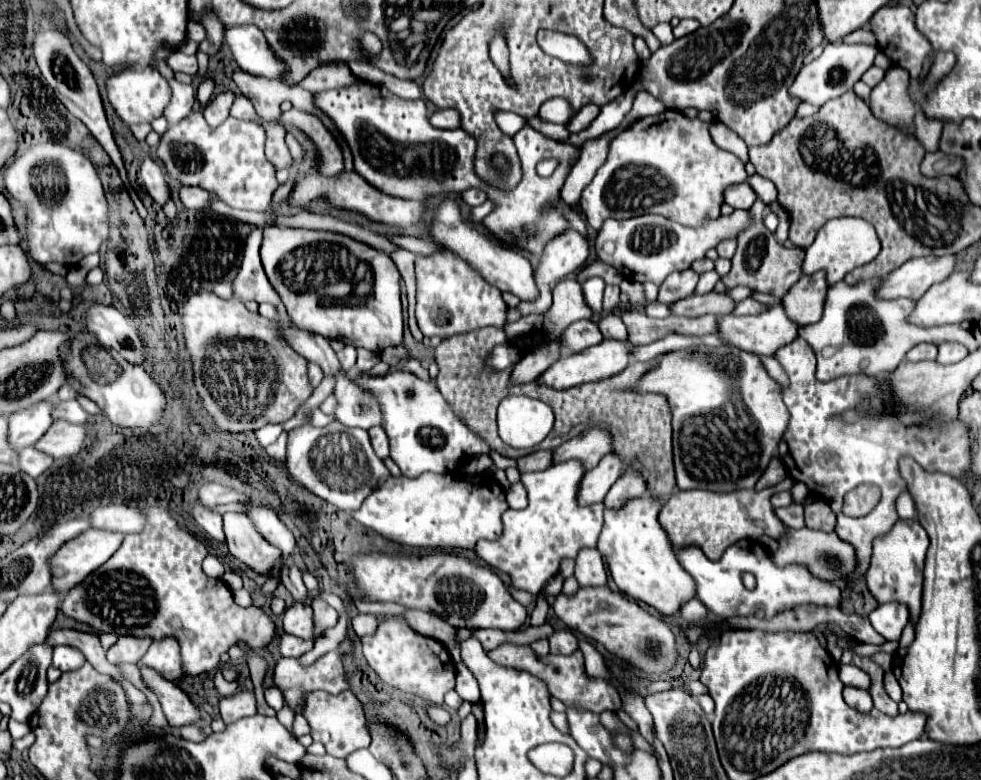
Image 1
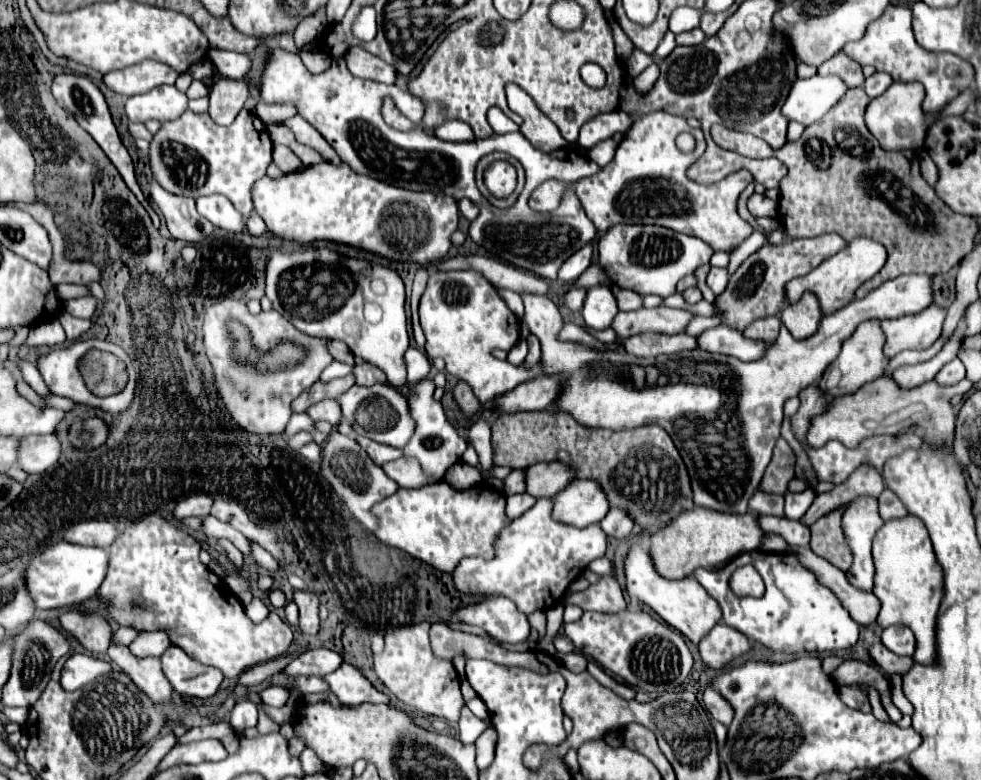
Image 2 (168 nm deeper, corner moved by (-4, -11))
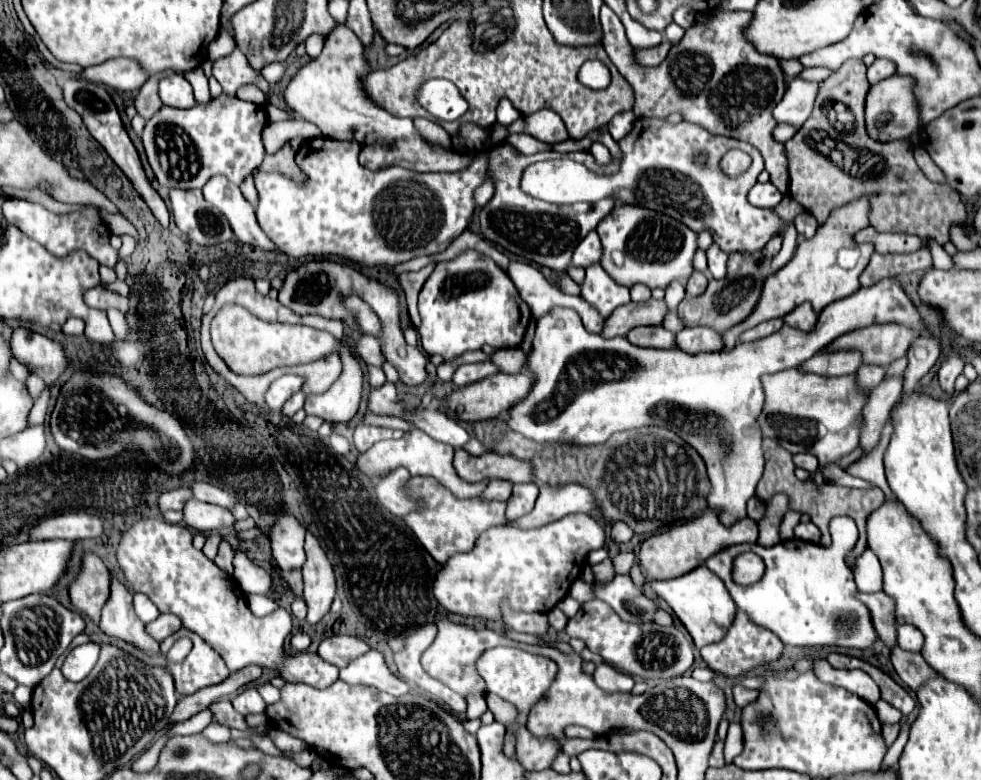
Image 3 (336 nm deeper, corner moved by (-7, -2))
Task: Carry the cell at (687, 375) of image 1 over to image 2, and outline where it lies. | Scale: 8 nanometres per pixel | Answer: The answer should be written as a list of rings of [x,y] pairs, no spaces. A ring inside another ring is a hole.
[[[903,274],[893,280],[883,282],[875,290],[871,290],[865,298],[849,302],[841,310],[823,316],[819,330],[805,338],[795,340],[785,326],[781,326],[779,338],[765,350],[765,358],[753,362],[741,362],[731,356],[711,354],[703,350],[691,350],[681,354],[661,354],[655,358],[637,358],[627,352],[617,350],[593,350],[581,342],[563,342],[559,340],[559,332],[563,328],[563,318],[559,308],[547,296],[523,296],[525,302],[525,324],[541,342],[541,372],[545,376],[561,376],[561,396],[553,402],[553,410],[565,410],[573,414],[577,422],[589,428],[605,428],[605,430],[627,430],[647,424],[663,426],[665,432],[673,438],[681,458],[687,464],[691,486],[693,486],[693,500],[697,506],[713,508],[717,512],[729,514],[745,514],[747,502],[755,494],[763,472],[771,460],[773,446],[781,432],[783,422],[783,404],[787,398],[797,396],[805,386],[815,384],[825,368],[837,358],[841,342],[853,334],[853,330],[865,320],[885,320],[885,318],[899,318],[907,314],[917,314],[931,304],[931,276],[927,274]],[[727,384],[733,388],[733,404],[725,408],[729,402]]]

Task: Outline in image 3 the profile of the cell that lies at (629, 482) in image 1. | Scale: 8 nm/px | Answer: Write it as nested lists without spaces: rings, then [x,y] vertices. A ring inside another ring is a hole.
[[[614,521],[612,525],[612,539],[616,543],[628,543],[634,537],[634,531],[624,521]]]

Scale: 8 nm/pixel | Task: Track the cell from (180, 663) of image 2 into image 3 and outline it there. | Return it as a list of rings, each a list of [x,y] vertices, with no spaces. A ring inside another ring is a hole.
[[[184,627],[160,643],[162,655],[166,655],[168,649],[174,645],[174,641],[178,641],[180,637],[188,637],[194,643],[192,651],[188,653],[188,657],[182,663],[166,663],[168,671],[174,677],[176,691],[180,695],[192,695],[198,689],[220,683],[230,675],[222,657],[210,645],[206,645],[196,633]]]

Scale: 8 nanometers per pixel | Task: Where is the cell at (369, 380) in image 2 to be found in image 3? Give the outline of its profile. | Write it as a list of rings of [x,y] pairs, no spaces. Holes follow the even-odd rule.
[[[366,365],[366,369],[368,369],[368,381],[370,381],[370,385],[372,385],[372,387],[380,387],[380,385],[386,381],[386,377],[384,377],[384,371],[382,371],[380,367]]]

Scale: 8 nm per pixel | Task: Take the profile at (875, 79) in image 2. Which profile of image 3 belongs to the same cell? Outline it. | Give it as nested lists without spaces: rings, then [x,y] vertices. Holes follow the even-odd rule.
[[[876,59],[868,67],[868,81],[870,81],[870,85],[876,85],[878,81],[882,81],[894,73],[896,73],[896,65],[890,59]]]

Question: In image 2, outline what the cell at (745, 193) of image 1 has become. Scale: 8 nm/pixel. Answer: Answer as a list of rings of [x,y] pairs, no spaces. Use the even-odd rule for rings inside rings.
[[[751,194],[747,200],[747,206],[755,218],[759,218],[759,216],[775,218],[777,216],[777,202],[767,198],[765,194]]]

